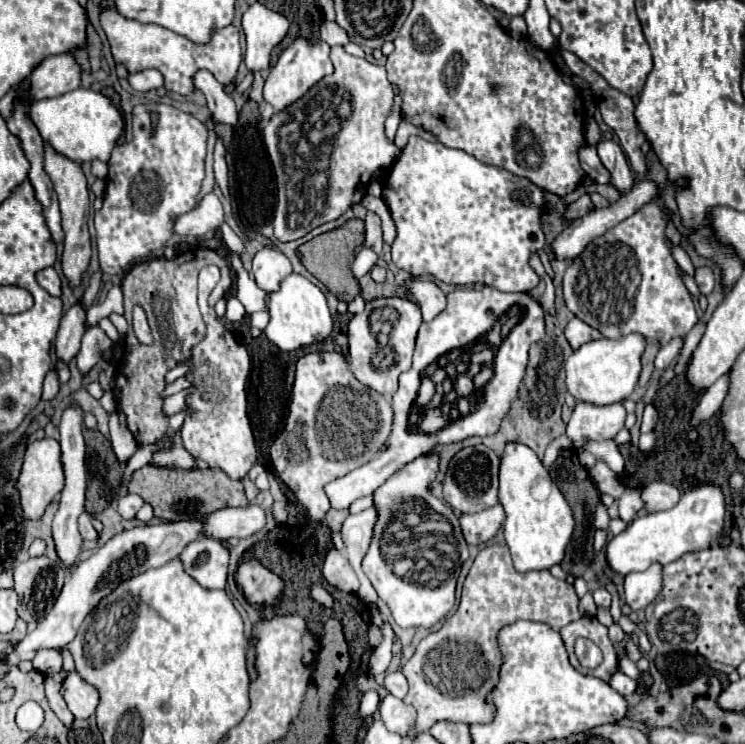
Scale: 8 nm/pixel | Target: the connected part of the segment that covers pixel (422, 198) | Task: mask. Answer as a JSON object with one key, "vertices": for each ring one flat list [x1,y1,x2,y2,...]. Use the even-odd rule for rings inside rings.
{"vertices":[[409,137,401,155,393,163,383,185,383,201,391,211,397,235,393,241,393,263,411,275,431,275,453,285,491,285,499,291,531,291,539,277,527,259,545,247,541,227,541,207,545,203,543,189,529,179,517,177,505,169,479,163,473,155,459,149,443,147,421,137]]}

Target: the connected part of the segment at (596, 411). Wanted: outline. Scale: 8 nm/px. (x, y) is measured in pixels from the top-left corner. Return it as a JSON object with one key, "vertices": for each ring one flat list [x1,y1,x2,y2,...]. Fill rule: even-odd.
{"vertices":[[577,403,569,423,567,437,575,449,581,449,587,441,605,441,623,429,625,409,621,403,595,407,591,403]]}

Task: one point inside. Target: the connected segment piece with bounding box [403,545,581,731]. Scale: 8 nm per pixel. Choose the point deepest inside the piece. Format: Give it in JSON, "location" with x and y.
{"location":[493,592]}

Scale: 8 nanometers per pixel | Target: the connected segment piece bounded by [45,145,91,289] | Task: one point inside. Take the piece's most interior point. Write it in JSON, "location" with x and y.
{"location":[68,180]}

